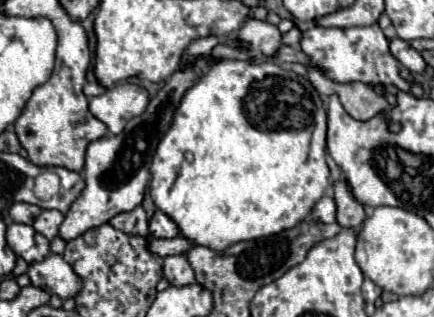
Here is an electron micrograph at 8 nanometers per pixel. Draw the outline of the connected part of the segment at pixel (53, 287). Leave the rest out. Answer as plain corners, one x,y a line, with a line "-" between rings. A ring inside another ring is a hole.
48,254
42,262
32,262
26,274
32,286
56,294
62,300
76,296
76,290
80,290
80,278
76,278
74,270
58,254

